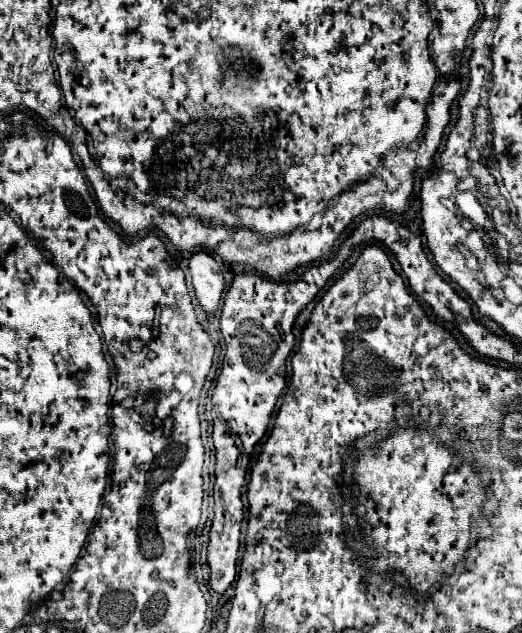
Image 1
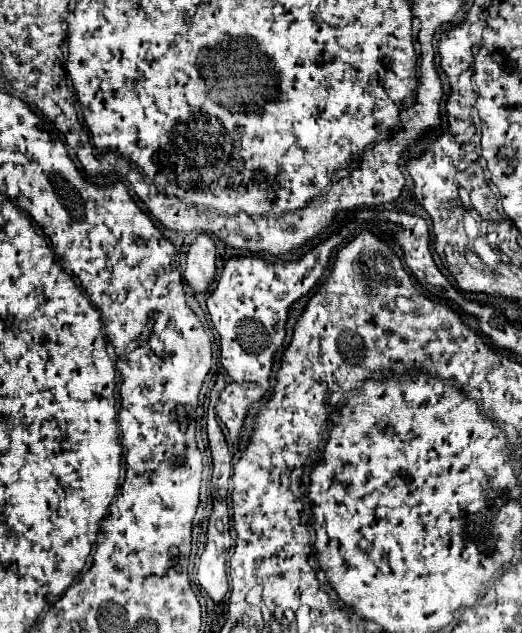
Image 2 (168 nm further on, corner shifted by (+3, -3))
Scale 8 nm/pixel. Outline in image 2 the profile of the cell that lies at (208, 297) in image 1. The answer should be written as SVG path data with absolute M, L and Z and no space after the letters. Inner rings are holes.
M200 234L188 248L188 260L186 260L186 282L196 292L206 292L214 278L216 278L216 246L214 240L208 234Z

